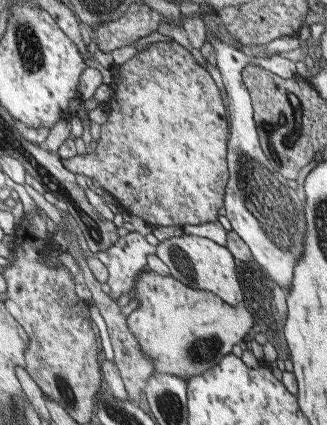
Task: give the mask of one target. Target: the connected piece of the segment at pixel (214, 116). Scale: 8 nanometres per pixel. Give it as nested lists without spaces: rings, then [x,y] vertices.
[[[166,40],[165,42],[155,42],[149,44],[141,51],[135,54],[126,63],[120,65],[120,69],[116,74],[118,83],[114,87],[114,97],[109,99],[110,105],[105,104],[104,108],[107,113],[106,122],[100,125],[100,136],[96,140],[96,148],[91,152],[82,155],[75,155],[72,158],[61,158],[64,169],[72,174],[80,174],[87,178],[98,181],[99,187],[108,191],[120,205],[124,205],[124,209],[128,209],[132,215],[140,217],[146,221],[151,227],[156,225],[178,225],[182,227],[184,224],[204,224],[216,221],[218,209],[223,206],[226,179],[228,179],[228,171],[226,171],[226,137],[228,137],[228,123],[226,123],[226,110],[218,87],[212,83],[210,75],[200,67],[185,48],[180,47],[174,40]]]

